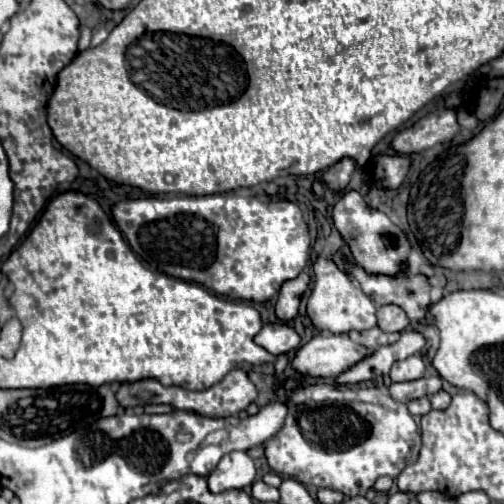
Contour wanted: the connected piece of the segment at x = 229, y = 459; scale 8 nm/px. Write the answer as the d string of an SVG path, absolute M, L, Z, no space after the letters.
M231 452L223 456L217 468L207 476L209 490L219 494L233 488L245 488L255 480L255 464L247 452Z

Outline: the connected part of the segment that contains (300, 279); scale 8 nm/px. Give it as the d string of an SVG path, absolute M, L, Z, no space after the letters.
M301 272L295 280L283 282L283 288L281 288L277 304L275 304L275 314L281 322L289 322L297 316L301 296L307 290L307 286L309 286L309 276L305 272Z

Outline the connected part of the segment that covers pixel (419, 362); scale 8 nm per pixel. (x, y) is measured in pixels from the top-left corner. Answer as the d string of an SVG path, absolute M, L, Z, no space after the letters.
M409 356L407 360L401 360L397 362L393 368L391 368L391 380L393 382L407 382L407 380L417 380L417 378L423 378L425 376L425 362L421 356Z

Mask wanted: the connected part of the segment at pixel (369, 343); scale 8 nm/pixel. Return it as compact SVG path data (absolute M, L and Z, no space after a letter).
M371 328L371 330L363 330L363 332L357 332L357 330L351 330L349 332L349 338L355 340L357 344L363 344L363 348L379 348L379 346L387 346L387 344L393 344L399 340L399 334L387 334L383 332L381 328Z

